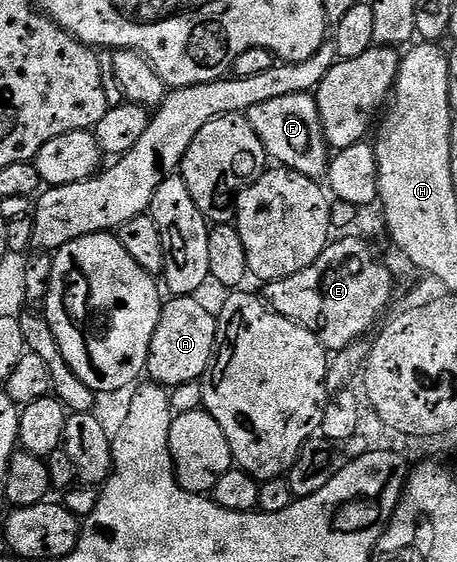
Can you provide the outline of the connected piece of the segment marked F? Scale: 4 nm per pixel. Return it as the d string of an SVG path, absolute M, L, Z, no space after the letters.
M312 93L295 96L279 96L279 100L267 100L247 111L255 136L263 140L266 155L282 167L297 170L314 180L326 177L331 151L321 131L321 117L317 111L317 100Z

